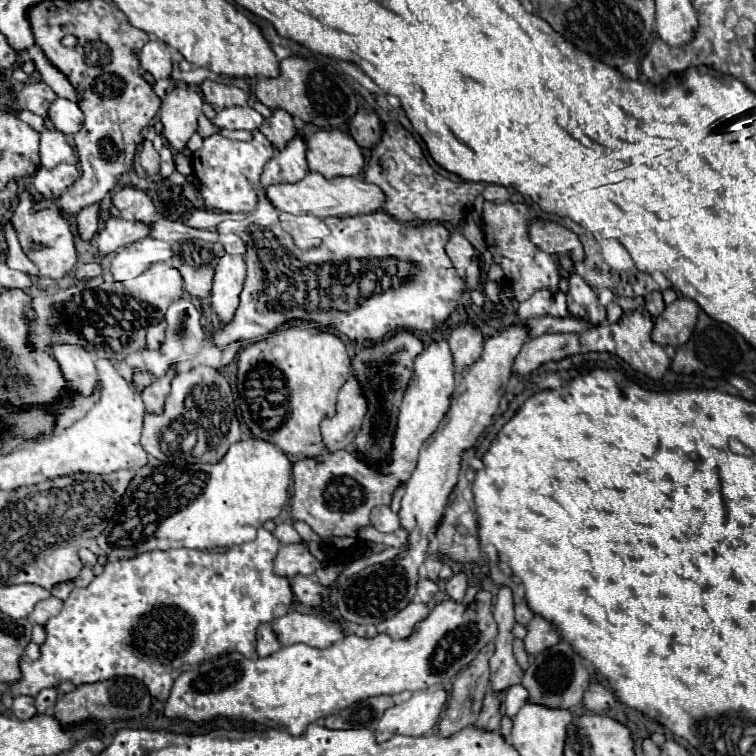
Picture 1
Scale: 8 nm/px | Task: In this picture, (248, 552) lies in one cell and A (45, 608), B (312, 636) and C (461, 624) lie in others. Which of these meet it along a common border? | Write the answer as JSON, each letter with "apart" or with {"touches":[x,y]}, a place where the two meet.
{"A":{"touches":[55,615]},"B":{"touches":[282,615]},"C":{"touches":[224,654]}}

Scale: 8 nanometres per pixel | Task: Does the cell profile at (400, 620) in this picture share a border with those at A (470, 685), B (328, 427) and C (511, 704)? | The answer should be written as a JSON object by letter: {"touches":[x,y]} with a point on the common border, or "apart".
{"A":"apart","B":"apart","C":"apart"}

